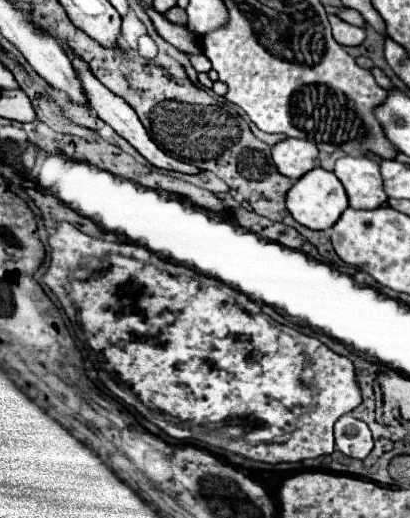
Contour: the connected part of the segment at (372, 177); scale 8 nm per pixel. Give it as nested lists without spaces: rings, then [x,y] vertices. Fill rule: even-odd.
[[[342,157],[336,161],[334,173],[344,185],[352,209],[376,209],[388,201],[376,161],[368,157]]]

